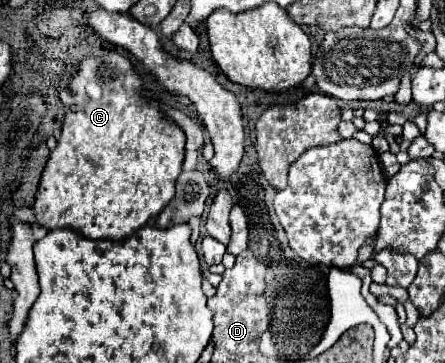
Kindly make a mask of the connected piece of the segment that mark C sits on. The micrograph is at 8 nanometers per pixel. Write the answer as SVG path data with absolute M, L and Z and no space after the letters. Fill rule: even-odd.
M115 50L101 58L89 56L79 62L77 74L59 90L65 118L61 138L47 160L33 204L39 226L49 230L73 228L95 240L121 240L147 224L151 216L157 216L167 206L167 200L171 200L175 194L175 180L181 174L181 164L185 158L185 134L175 122L165 118L163 110L149 104L141 92L141 76L135 72L129 58Z

